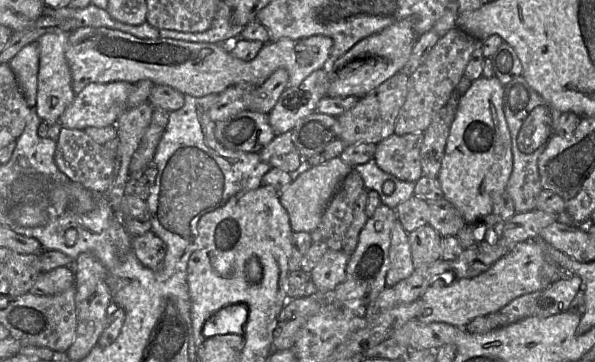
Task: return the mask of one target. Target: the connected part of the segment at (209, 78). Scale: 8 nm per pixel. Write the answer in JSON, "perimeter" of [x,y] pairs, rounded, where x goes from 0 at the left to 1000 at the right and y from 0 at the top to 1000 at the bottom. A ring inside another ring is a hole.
{"perimeter":[[[139,75],[116,97],[109,157],[121,213],[121,246],[131,262],[153,229],[210,224],[229,232],[250,221],[286,238],[309,262],[341,268],[370,260],[405,229],[442,235],[469,188],[486,202],[484,240],[503,238],[524,199],[551,180],[560,110],[545,97],[508,108],[476,105],[444,122],[424,169],[397,160],[371,122],[264,105],[239,108],[183,77]]]}

